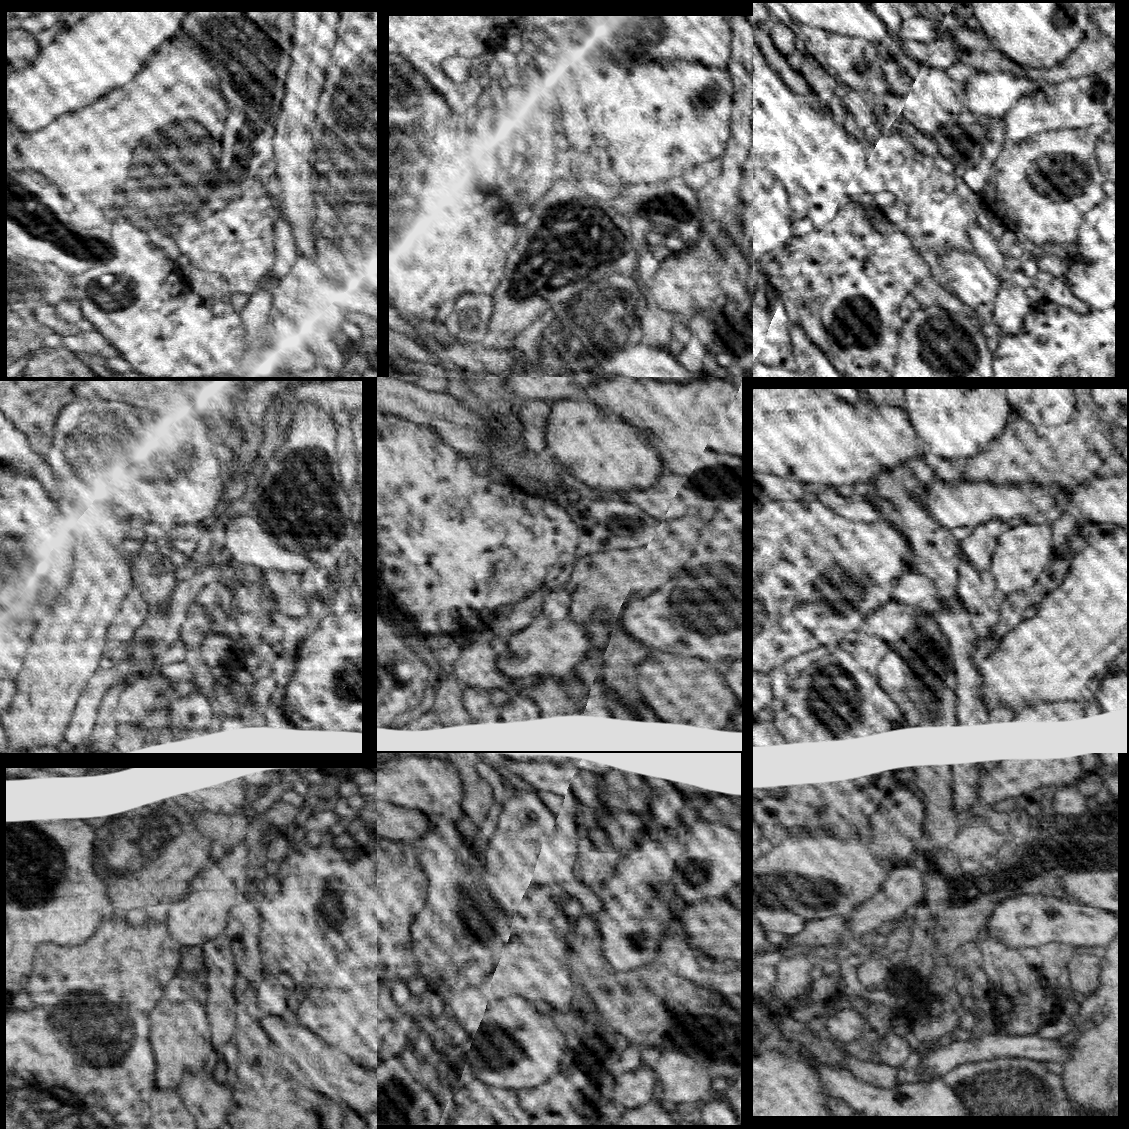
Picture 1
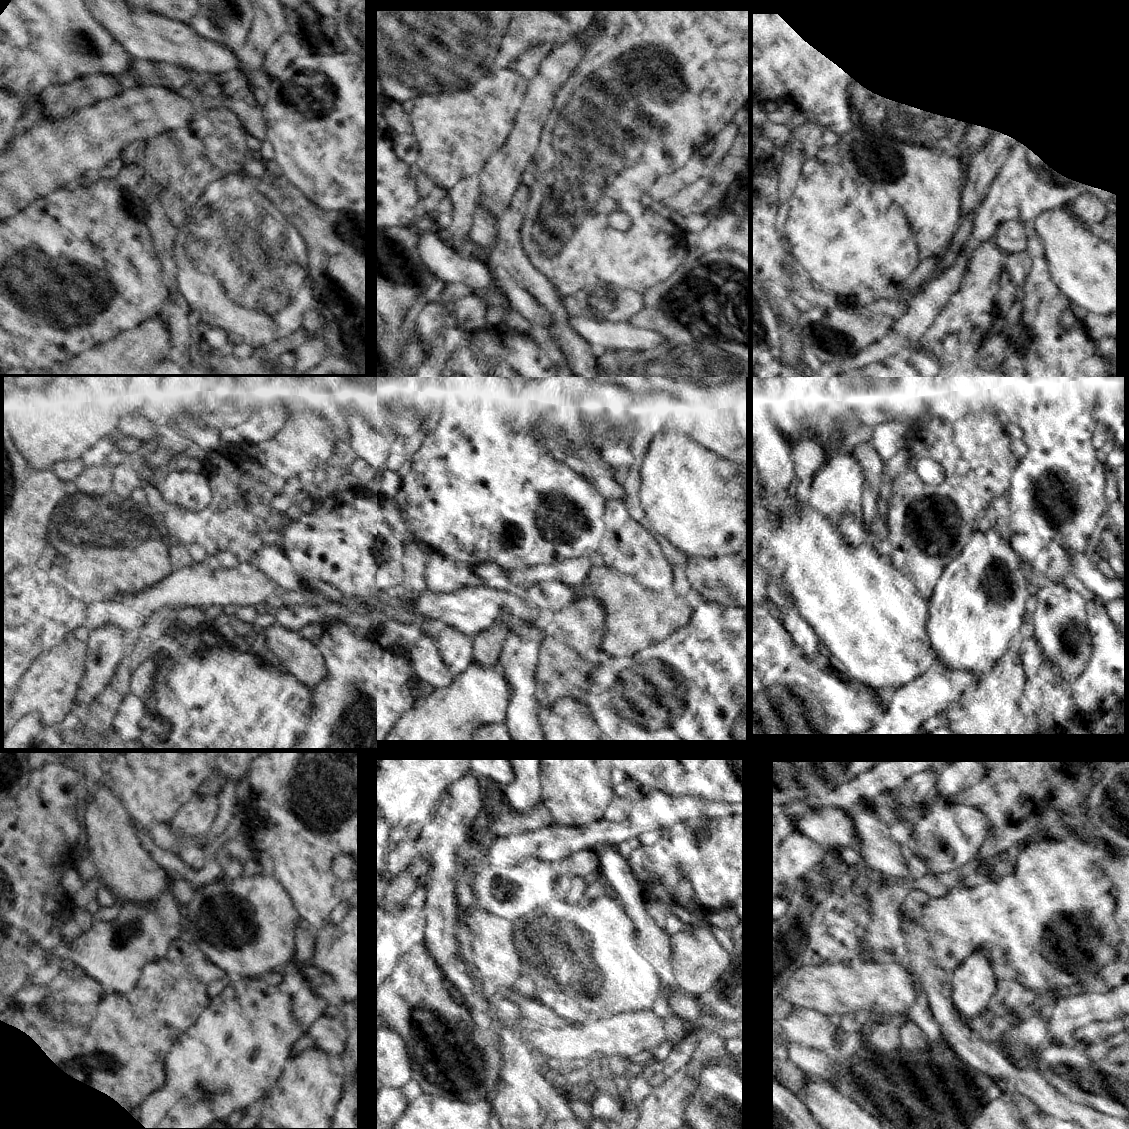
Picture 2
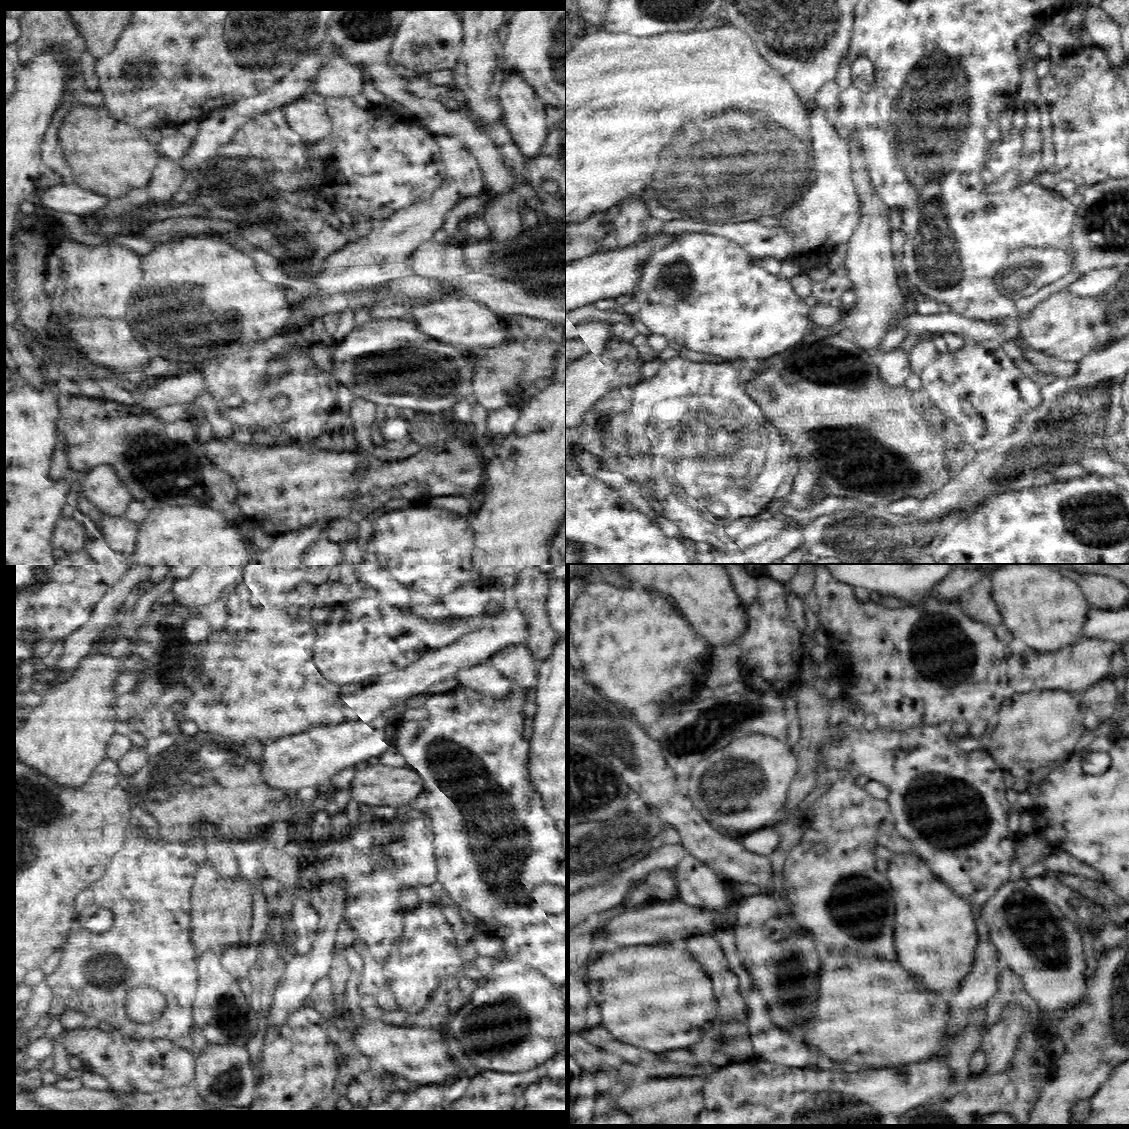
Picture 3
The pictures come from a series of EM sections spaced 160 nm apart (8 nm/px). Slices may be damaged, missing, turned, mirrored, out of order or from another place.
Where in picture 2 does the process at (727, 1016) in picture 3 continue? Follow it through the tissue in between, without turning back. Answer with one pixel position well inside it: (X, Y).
(771, 456)

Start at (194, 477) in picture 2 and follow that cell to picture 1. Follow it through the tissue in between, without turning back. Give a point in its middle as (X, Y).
(194, 713)

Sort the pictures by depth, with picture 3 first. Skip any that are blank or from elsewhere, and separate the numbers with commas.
3, 2, 1

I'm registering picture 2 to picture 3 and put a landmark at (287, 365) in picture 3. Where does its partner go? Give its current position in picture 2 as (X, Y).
(617, 1038)

